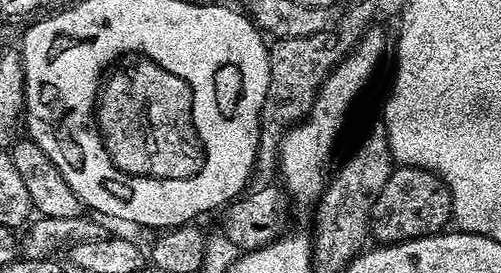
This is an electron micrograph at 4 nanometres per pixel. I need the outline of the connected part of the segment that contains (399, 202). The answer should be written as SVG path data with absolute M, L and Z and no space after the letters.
M397 166L386 185L382 185L382 193L376 195L368 225L371 238L373 235L377 244L387 245L443 232L449 226L451 216L452 198L439 175L421 167Z

